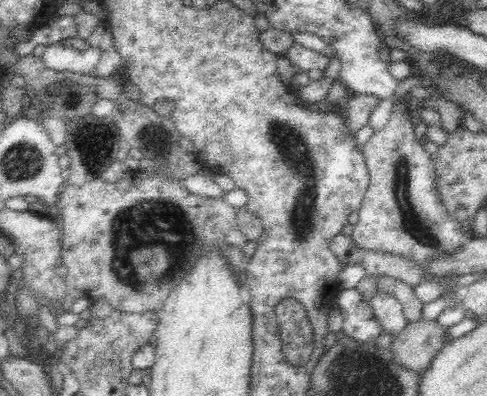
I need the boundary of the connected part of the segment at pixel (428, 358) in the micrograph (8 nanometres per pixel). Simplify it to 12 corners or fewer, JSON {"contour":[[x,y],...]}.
{"contour":[[418,319],[392,339],[400,365],[428,368],[448,343],[434,320]]}

